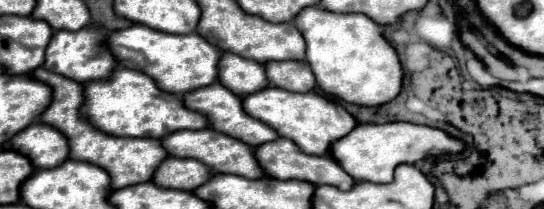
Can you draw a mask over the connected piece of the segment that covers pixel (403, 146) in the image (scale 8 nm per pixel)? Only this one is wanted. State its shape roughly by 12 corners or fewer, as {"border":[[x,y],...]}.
{"border":[[410,122],[358,124],[332,144],[354,178],[392,182],[400,164],[454,156],[462,140]]}

